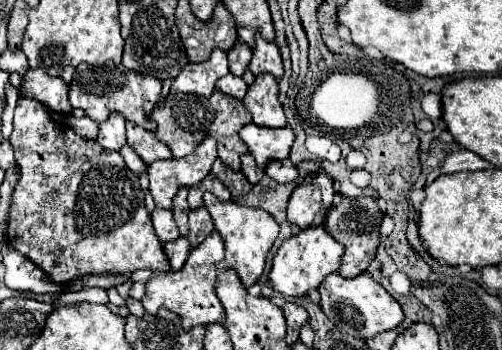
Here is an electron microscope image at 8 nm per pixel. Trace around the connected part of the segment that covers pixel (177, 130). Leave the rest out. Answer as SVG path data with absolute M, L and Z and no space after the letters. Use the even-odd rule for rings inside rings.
M215 90L211 98L195 96L195 94L169 94L163 108L155 108L151 120L157 124L157 138L165 142L173 154L173 158L183 158L193 154L193 148L201 144L205 136L213 136L219 146L219 158L231 170L239 170L239 158L247 152L245 142L239 138L239 130L245 124L251 124L243 102L225 96L223 92Z

